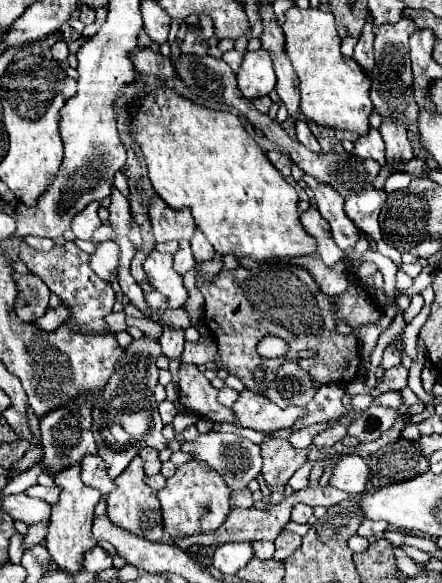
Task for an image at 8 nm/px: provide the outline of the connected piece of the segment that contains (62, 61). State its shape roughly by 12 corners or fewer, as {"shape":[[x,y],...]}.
{"shape":[[58,41],[52,47],[52,59],[66,67],[69,49],[66,43]]}

